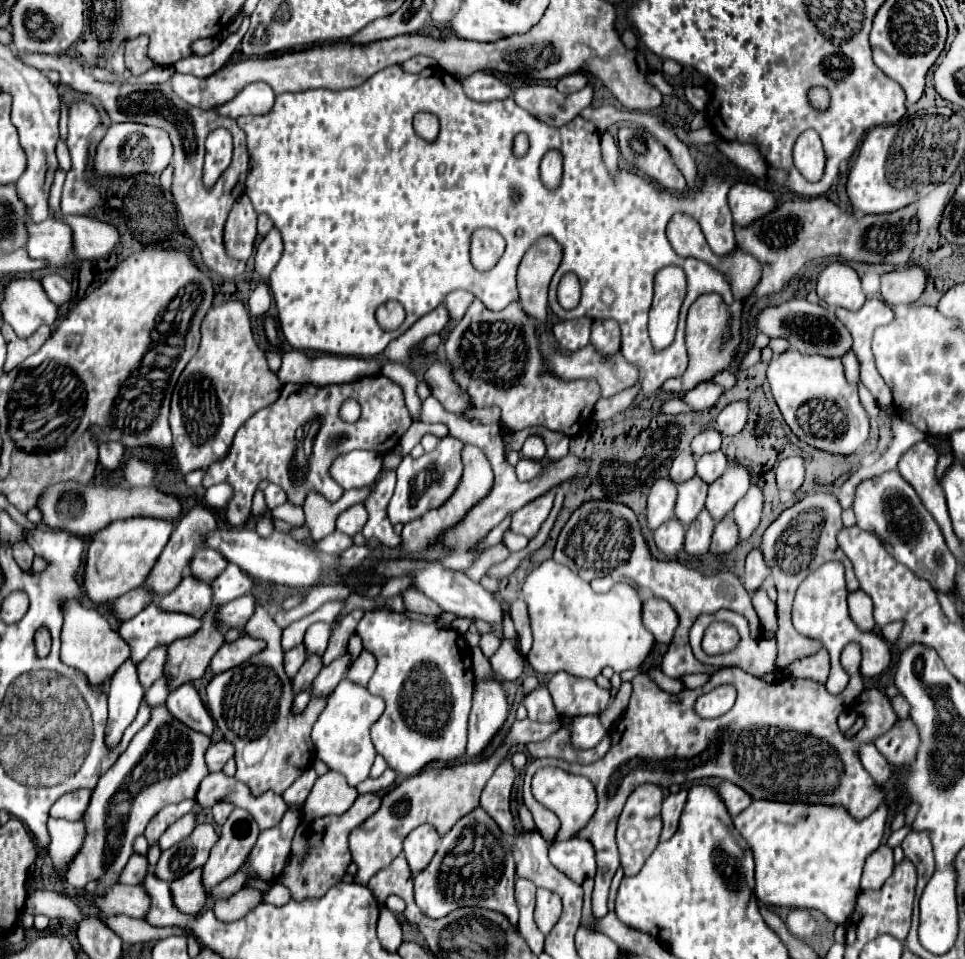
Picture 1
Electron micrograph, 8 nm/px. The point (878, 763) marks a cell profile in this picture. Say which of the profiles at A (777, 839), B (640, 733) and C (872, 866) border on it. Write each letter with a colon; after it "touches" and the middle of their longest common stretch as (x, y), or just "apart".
A: apart
B: touches (864, 767)
C: apart

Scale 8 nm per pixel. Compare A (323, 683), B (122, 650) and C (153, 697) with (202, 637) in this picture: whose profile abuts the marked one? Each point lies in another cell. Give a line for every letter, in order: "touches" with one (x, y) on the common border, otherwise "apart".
A: apart
B: apart
C: touches (167, 681)

